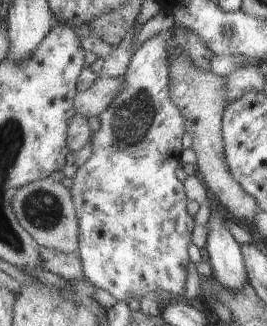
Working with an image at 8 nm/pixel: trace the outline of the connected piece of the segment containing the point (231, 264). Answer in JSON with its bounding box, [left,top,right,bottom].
[207,199,251,290]

